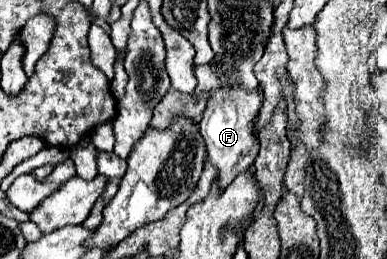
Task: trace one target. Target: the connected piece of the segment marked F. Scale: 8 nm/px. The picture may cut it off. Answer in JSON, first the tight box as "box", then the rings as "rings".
{"box":[200,85,262,187],"rings":[[[232,85],[232,87],[218,87],[204,109],[204,117],[200,121],[200,133],[204,137],[206,143],[206,151],[208,151],[208,159],[218,167],[218,181],[220,187],[226,187],[228,183],[232,183],[232,179],[236,179],[242,171],[246,171],[256,155],[258,155],[258,143],[254,137],[254,117],[258,115],[262,107],[262,91],[260,87],[254,91],[248,91],[240,85]]]}

